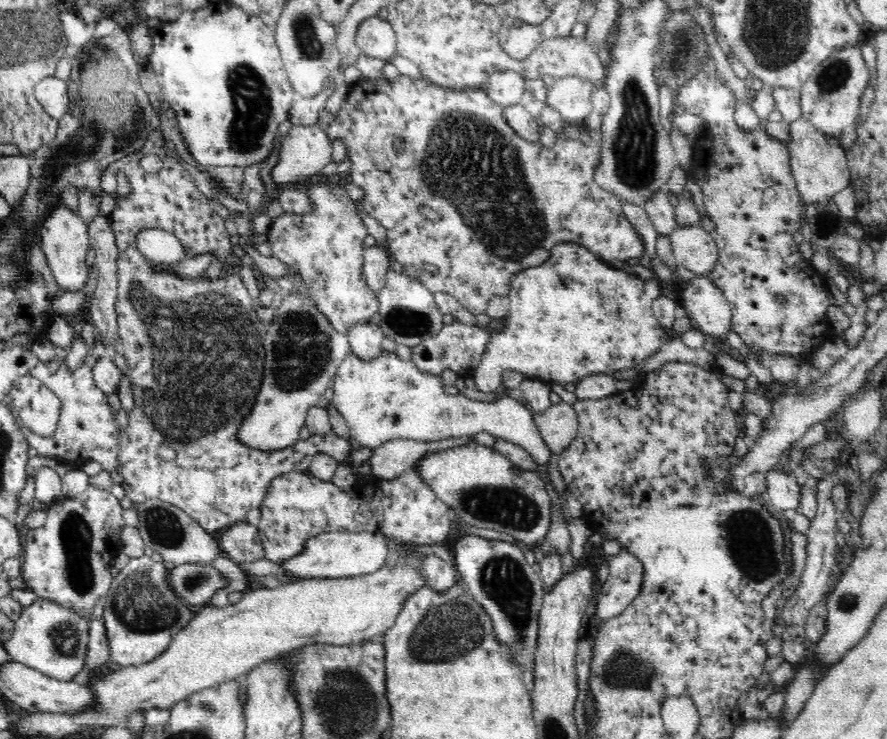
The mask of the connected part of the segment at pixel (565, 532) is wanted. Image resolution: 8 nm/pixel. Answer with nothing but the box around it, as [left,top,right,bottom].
[331,350,571,556]

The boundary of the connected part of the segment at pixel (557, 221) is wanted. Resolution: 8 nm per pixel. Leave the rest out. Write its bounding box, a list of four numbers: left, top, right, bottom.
[325,75,645,314]

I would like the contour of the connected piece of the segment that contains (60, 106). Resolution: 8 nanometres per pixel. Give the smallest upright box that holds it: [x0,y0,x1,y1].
[35,75,69,122]

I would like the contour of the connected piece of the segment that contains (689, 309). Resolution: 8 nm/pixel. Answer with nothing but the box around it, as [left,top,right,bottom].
[678,275,732,339]

